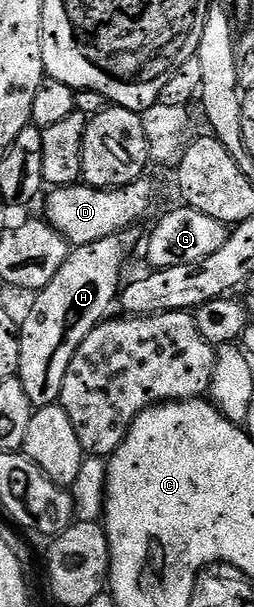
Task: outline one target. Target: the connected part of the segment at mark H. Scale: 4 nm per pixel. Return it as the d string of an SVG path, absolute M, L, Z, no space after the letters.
M133 226L124 232L110 234L110 238L98 238L98 242L75 245L69 251L66 262L62 262L58 274L54 274L54 278L50 278L50 282L46 282L46 286L36 293L36 301L29 317L18 328L20 333L18 375L22 386L26 386L26 395L29 396L33 409L45 408L59 401L62 394L62 378L66 378L66 370L70 370L70 358L74 358L78 346L82 346L86 334L90 334L90 330L98 327L111 313L108 311L117 303L122 291L120 275L124 272L124 263L127 262L128 255L142 244L140 230L139 227Z

